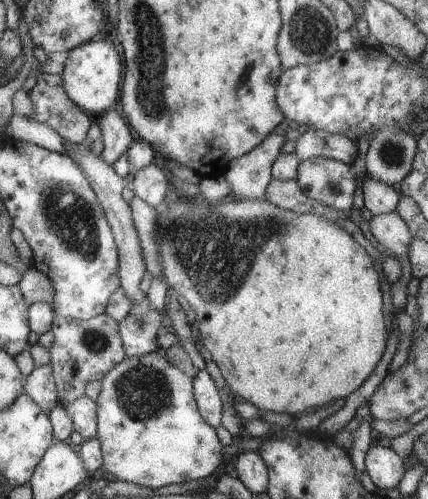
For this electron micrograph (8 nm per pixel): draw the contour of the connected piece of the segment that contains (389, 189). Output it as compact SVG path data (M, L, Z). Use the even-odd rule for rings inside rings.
M368 176L362 182L364 207L373 215L390 213L396 210L402 197L397 186L372 179Z

